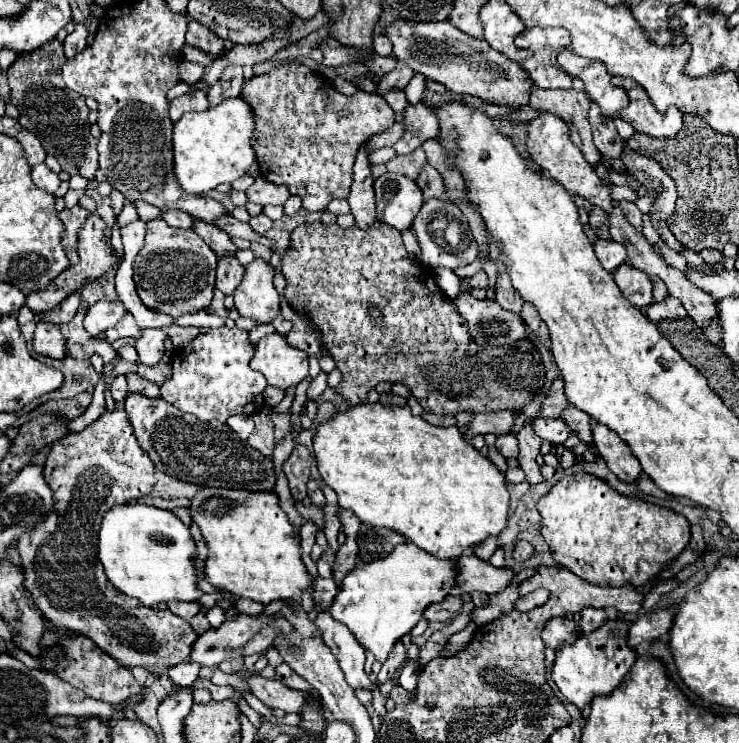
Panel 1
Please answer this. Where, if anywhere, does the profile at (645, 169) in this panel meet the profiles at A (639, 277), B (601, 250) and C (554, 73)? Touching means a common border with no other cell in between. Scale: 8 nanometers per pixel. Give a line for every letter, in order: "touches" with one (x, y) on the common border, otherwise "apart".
A: apart
B: apart
C: apart

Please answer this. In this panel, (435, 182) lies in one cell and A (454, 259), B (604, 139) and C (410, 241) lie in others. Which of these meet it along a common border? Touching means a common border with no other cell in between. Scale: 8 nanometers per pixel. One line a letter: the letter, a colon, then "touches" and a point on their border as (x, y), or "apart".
A: touches (435, 197)
B: apart
C: apart

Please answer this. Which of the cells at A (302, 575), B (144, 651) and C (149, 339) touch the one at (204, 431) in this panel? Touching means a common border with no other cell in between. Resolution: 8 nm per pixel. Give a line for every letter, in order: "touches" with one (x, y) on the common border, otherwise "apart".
A: touches (238, 488)
B: touches (137, 439)
C: apart

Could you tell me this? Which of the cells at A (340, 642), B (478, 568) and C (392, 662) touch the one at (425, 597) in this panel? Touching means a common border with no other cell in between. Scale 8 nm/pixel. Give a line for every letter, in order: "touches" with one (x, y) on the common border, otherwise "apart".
A: touches (347, 628)
B: touches (457, 575)
C: touches (391, 649)

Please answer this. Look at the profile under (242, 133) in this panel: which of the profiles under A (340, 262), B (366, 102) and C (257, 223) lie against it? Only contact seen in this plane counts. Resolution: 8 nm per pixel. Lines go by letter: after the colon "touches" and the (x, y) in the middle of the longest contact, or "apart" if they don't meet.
A: apart
B: touches (254, 123)
C: apart

